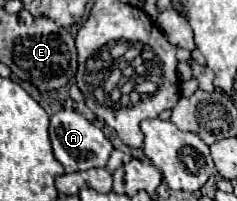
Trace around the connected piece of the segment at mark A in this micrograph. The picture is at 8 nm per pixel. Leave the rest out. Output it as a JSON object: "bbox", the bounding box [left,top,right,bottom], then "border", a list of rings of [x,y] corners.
{"bbox":[49,111,113,173],"border":[[[59,111],[51,117],[49,125],[49,139],[53,145],[55,159],[65,167],[65,173],[75,173],[75,171],[85,171],[91,167],[105,167],[109,153],[113,151],[111,141],[103,135],[99,127],[89,123],[83,115],[77,111]]]}

